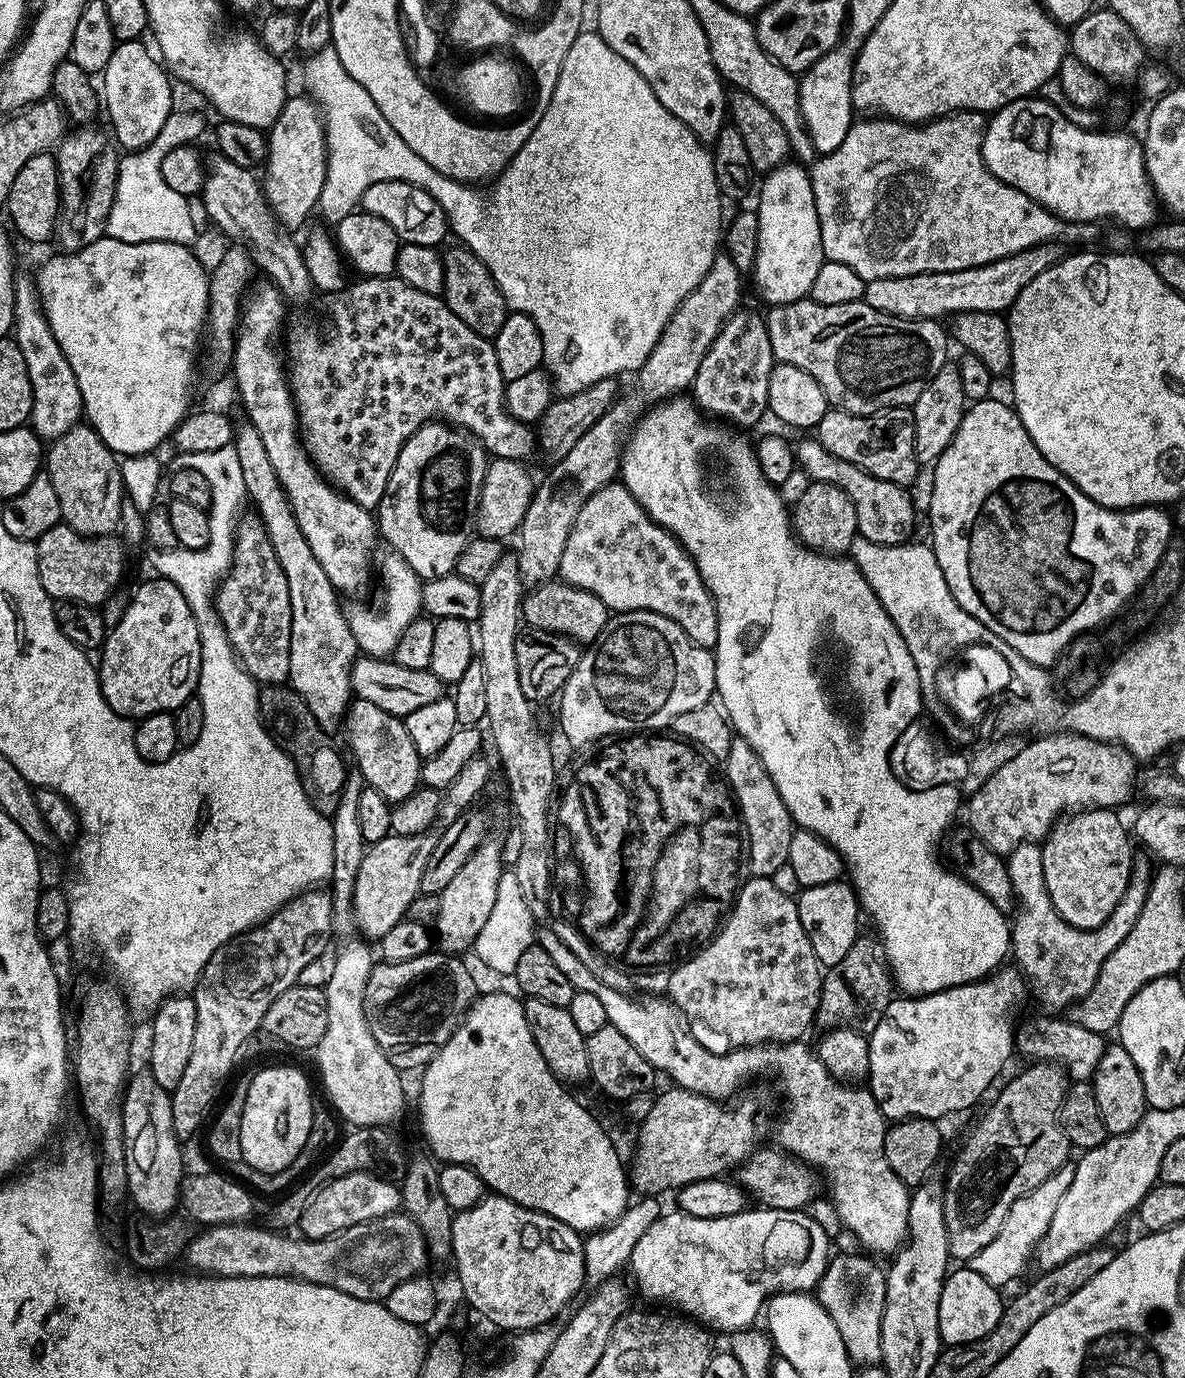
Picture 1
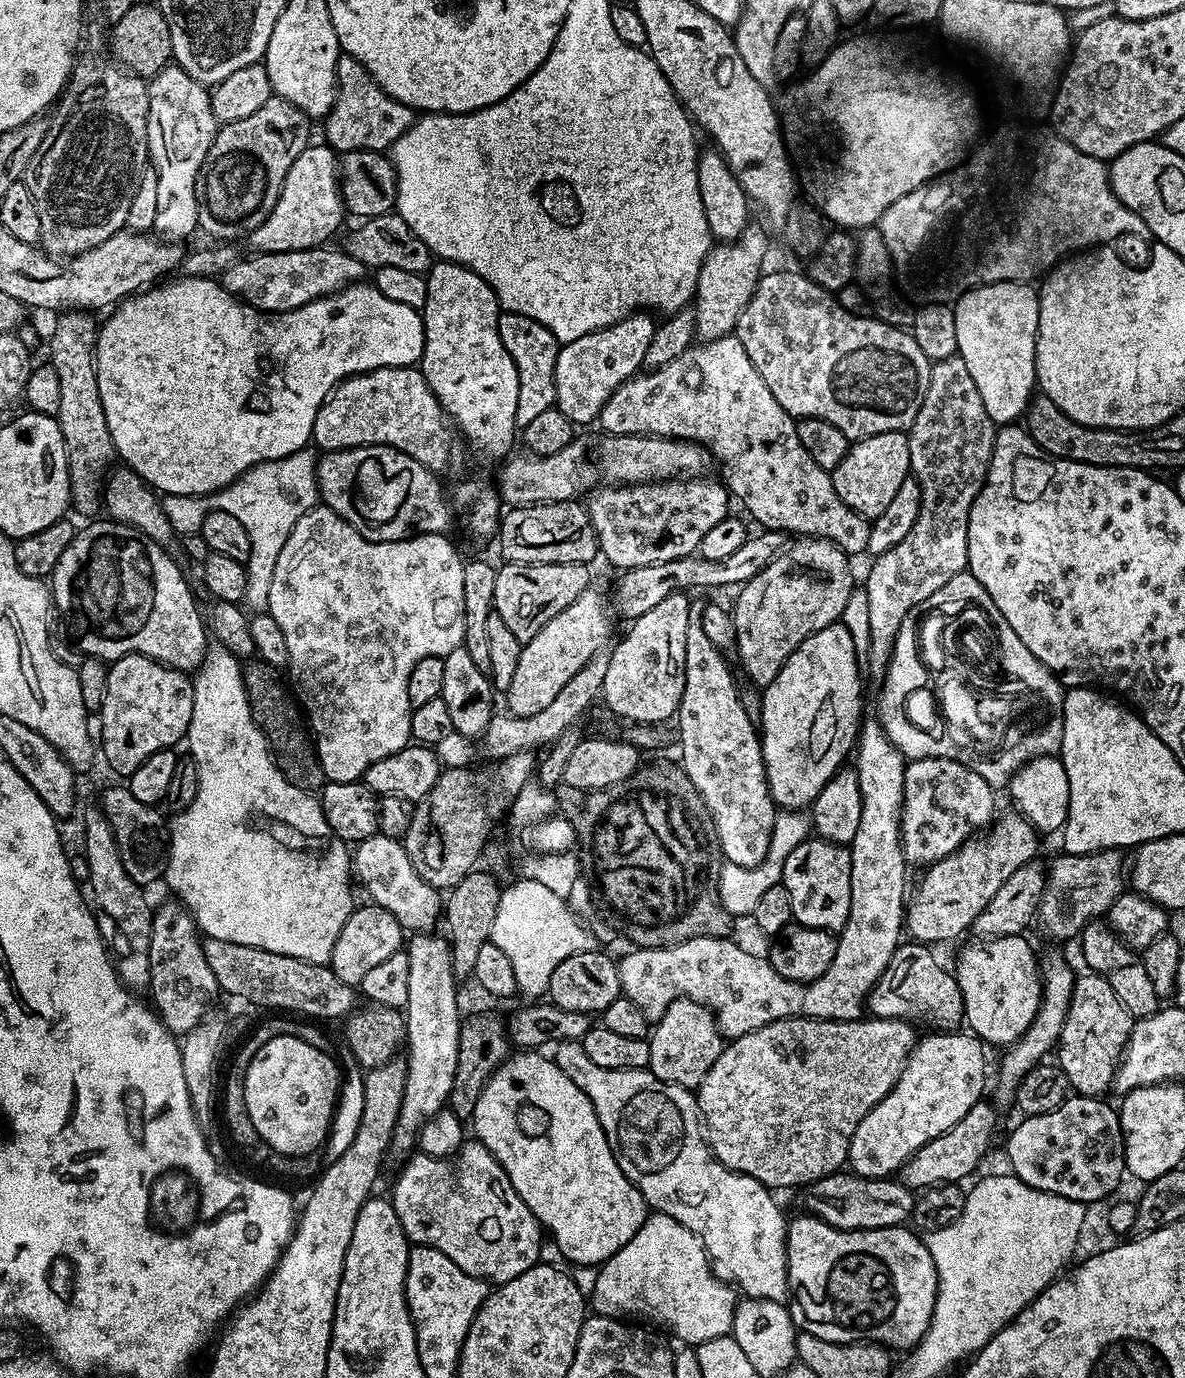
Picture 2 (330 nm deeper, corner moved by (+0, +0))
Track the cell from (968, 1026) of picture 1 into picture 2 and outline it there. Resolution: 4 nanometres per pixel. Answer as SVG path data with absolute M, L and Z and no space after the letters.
M936 1030L931 1034L933 1036L921 1035L917 1039L898 1082L894 1082L894 1090L890 1090L890 1094L886 1094L886 1098L882 1098L882 1102L878 1102L878 1106L874 1106L874 1110L870 1110L866 1118L862 1118L862 1122L858 1122L858 1130L854 1130L854 1138L848 1147L847 1159L855 1175L888 1178L899 1173L903 1164L919 1148L926 1146L926 1142L938 1138L938 1134L946 1134L950 1126L962 1122L970 1106L981 1103L983 1096L980 1095L984 1092L984 1079L988 1076L984 1041L964 1030Z

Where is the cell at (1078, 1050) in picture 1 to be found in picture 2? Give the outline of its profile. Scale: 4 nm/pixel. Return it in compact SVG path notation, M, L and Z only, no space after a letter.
M902 942L894 950L882 978L870 990L867 1011L877 1020L925 1020L936 1030L956 1030L965 1023L964 999L955 975L936 961L931 947L919 942Z

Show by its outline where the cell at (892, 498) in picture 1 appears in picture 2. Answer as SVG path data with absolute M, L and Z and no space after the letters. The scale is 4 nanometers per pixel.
M734 334L723 336L717 340L693 343L692 347L687 348L681 356L674 358L674 362L670 362L670 366L662 366L653 372L645 371L643 374L633 376L631 380L618 386L618 390L614 390L614 394L610 394L610 400L606 402L606 406L602 406L598 424L599 427L604 427L603 431L610 436L662 436L673 440L693 441L708 449L718 468L720 464L721 470L724 471L722 480L729 493L737 501L740 499L744 503L745 510L760 523L761 529L785 534L797 532L795 535L800 538L829 540L832 544L839 546L850 558L856 558L860 555L863 557L867 553L870 530L872 529L871 523L854 510L850 510L850 506L846 506L846 502L842 502L842 498L838 498L838 490L834 490L829 469L818 466L818 462L814 462L814 458L810 458L810 454L806 454L806 446L802 446L796 433L797 421L789 412L782 410L782 406L778 406L774 394L770 394L770 386L766 386L766 382L762 382L762 374L758 374L758 370L754 370L754 362L750 362L750 354L746 354L742 342Z

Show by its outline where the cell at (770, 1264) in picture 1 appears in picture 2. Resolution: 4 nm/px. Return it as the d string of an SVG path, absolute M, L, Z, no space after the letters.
M652 1212L642 1222L638 1234L622 1246L609 1260L599 1265L596 1273L596 1285L590 1297L590 1308L598 1316L615 1316L632 1318L641 1316L644 1320L653 1320L660 1328L673 1332L685 1345L695 1346L702 1342L710 1342L710 1338L718 1338L731 1333L738 1292L735 1287L727 1288L712 1273L713 1265L704 1244L694 1233L686 1230L682 1222L664 1212Z

